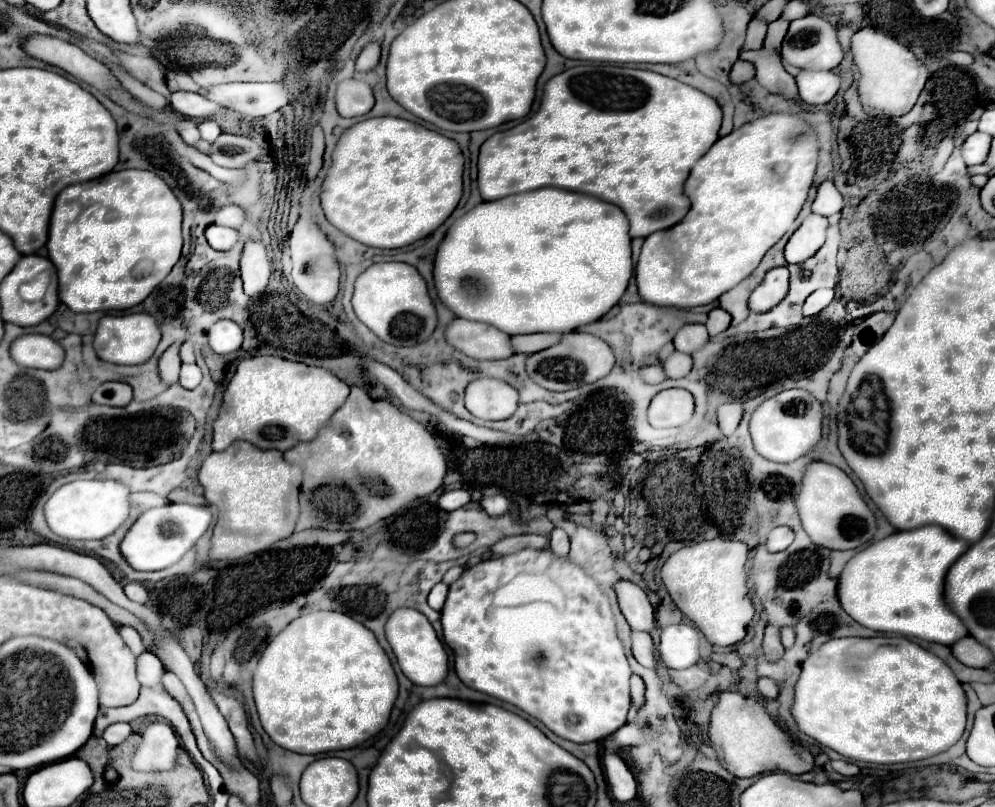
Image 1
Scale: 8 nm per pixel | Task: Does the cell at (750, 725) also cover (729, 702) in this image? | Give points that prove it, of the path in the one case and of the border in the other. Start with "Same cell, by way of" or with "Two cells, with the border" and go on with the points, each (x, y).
Same cell, by way of (739, 717)

